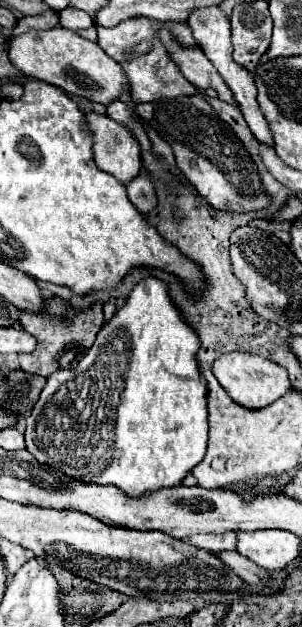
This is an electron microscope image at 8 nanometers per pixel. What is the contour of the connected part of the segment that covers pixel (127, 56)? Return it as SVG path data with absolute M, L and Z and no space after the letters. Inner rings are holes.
M137 17L137 19L127 19L121 21L117 27L105 29L105 27L97 27L99 33L99 45L101 49L115 59L123 73L129 79L129 91L133 101L137 103L145 103L145 101L159 101L159 99L173 99L173 97L181 97L181 95L193 95L197 89L183 77L183 73L179 71L179 67L169 59L169 53L165 49L165 45L161 45L161 41L157 39L155 31L159 27L167 27L169 31L173 31L179 41L183 45L195 45L195 39L191 35L191 29L187 23L157 23L153 19L147 17ZM165 59L165 67L157 67L161 65L161 61Z

